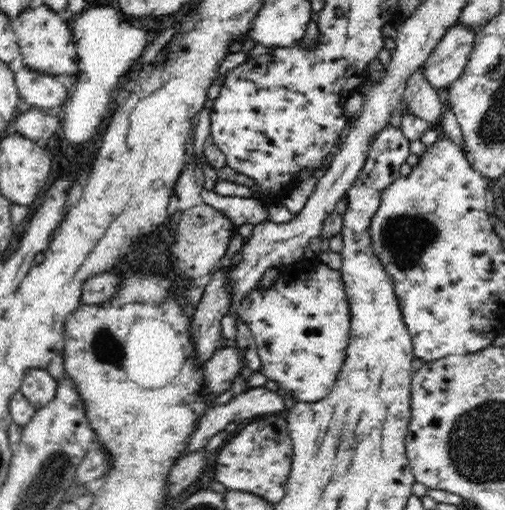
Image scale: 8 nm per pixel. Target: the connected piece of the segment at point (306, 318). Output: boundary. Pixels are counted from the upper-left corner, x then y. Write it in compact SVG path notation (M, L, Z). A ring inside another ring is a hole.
M303 258L292 266L283 268L271 288L251 290L241 304L236 315L251 329L263 376L277 383L281 391L291 394L293 404L319 402L325 398L335 387L351 339L351 303L341 273L314 259Z

